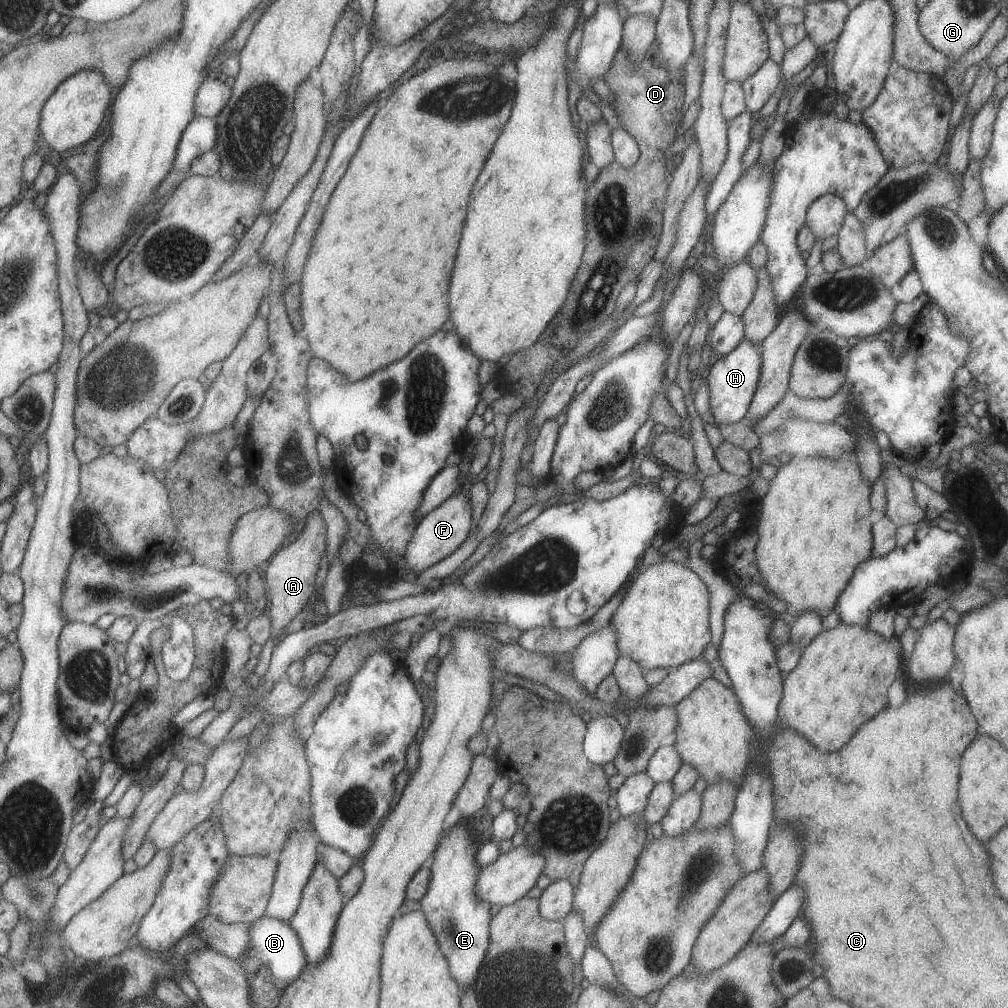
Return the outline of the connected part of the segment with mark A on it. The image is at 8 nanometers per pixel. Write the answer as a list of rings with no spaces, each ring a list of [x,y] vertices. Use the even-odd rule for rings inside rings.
[[[318,509],[310,514],[306,520],[306,528],[301,531],[300,539],[281,548],[270,560],[266,572],[263,573],[267,586],[269,605],[266,613],[272,622],[272,638],[280,641],[287,636],[288,624],[307,608],[316,594],[316,577],[320,570],[320,562],[325,556],[327,548],[327,527],[320,518]]]

